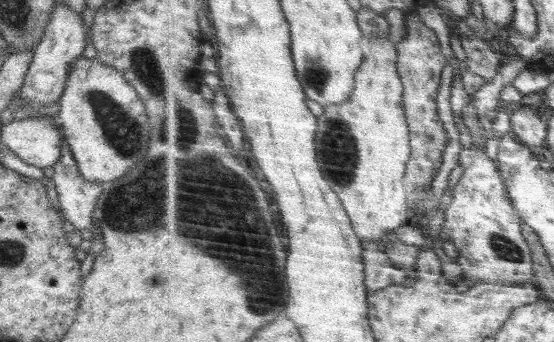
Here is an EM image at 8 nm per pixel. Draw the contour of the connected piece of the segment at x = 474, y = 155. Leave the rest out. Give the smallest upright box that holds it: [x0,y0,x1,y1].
[439,140,536,286]

